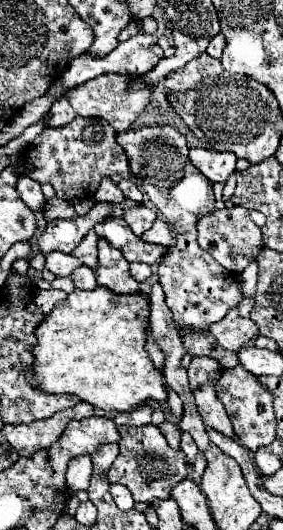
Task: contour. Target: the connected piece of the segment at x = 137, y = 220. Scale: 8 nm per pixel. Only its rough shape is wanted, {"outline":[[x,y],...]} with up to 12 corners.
{"outline":[[144,205],[124,209],[124,221],[140,237],[156,221]]}

